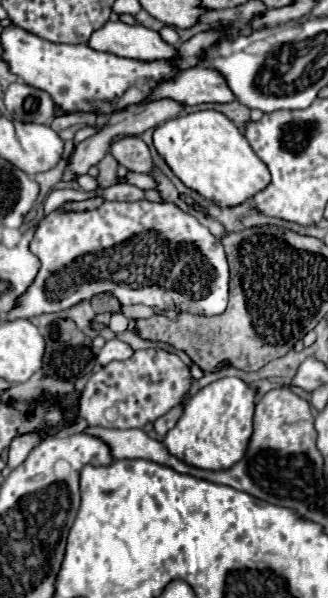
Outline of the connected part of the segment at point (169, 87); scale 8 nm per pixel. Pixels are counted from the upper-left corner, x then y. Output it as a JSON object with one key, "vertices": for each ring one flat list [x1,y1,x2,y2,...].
{"vertices":[[204,65,180,71,172,81,160,83,144,103,164,97,180,101,184,105,230,103,236,99,222,73]]}

